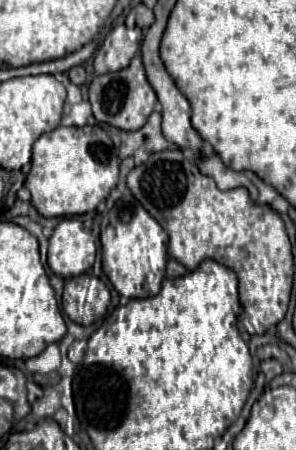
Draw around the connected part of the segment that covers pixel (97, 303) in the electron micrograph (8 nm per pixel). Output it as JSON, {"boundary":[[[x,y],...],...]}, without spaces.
{"boundary":[[[82,274],[66,282],[62,294],[62,310],[76,324],[90,326],[92,322],[102,320],[104,314],[108,313],[110,300],[110,292],[99,278]]]}

